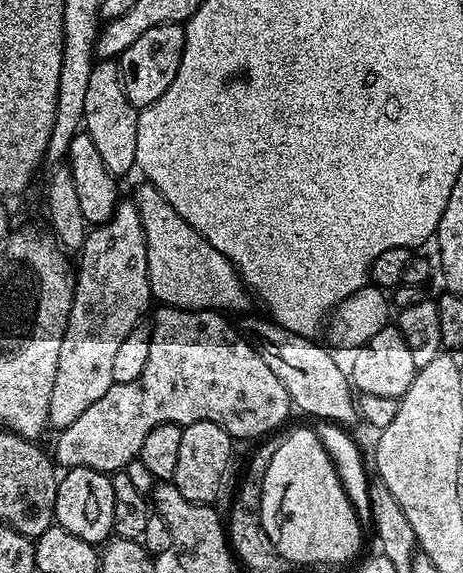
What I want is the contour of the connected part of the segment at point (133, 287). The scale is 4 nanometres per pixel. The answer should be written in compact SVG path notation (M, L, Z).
M117 201L112 218L93 225L87 231L78 261L80 266L78 262L78 269L74 274L72 307L62 348L58 348L58 372L54 376L54 392L50 396L48 424L56 432L74 424L74 420L78 420L78 416L82 416L82 412L86 412L90 404L95 404L102 400L102 396L106 396L106 392L114 384L114 352L118 352L122 340L126 340L126 336L130 336L130 332L134 332L134 328L141 325L143 318L140 317L144 313L147 315L153 305L154 299L148 279L146 236L135 201Z

